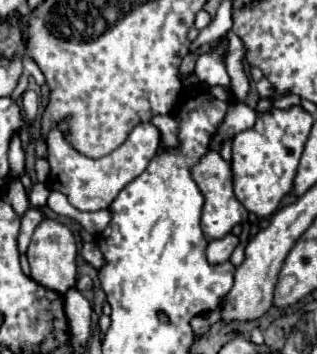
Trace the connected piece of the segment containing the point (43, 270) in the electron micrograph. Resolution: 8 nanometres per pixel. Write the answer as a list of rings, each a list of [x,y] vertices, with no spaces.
[[[44,218],[34,230],[34,236],[32,236],[32,242],[28,246],[26,256],[28,256],[28,262],[30,262],[32,278],[38,284],[42,284],[42,286],[46,286],[50,290],[56,290],[60,294],[64,294],[66,290],[70,290],[76,284],[78,242],[76,242],[74,232],[66,224],[60,224],[56,220]]]

